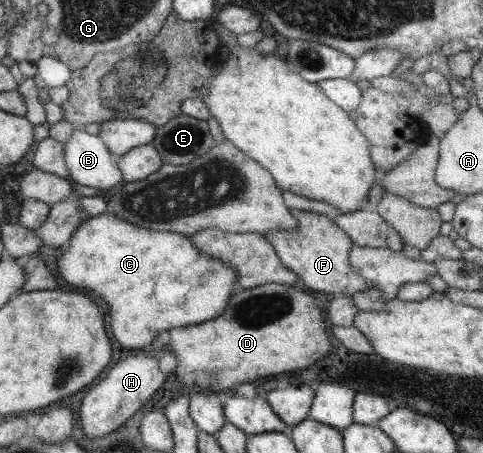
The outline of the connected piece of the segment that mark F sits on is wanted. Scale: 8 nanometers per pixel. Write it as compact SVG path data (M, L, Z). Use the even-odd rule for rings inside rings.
M291 209L291 216L297 221L297 229L275 229L263 234L265 240L273 246L279 261L289 270L296 273L299 284L313 291L326 294L353 295L373 288L373 285L361 275L349 268L349 249L353 247L349 236L343 228L332 221L331 216L323 216L309 211Z

